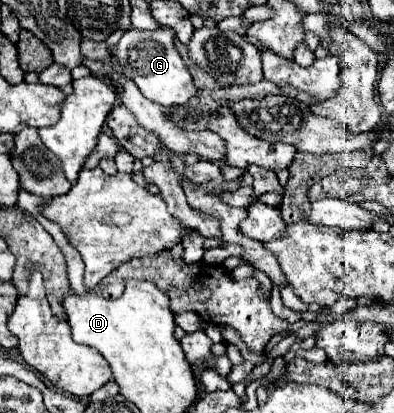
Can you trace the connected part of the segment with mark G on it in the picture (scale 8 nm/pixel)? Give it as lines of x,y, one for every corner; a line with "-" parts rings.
132,27
122,35
116,49
116,57
124,69
124,75
138,85
138,89
146,99
164,107
182,105
196,93
192,75
174,45
174,37
176,37
174,31
168,27
158,27
152,31
142,31

